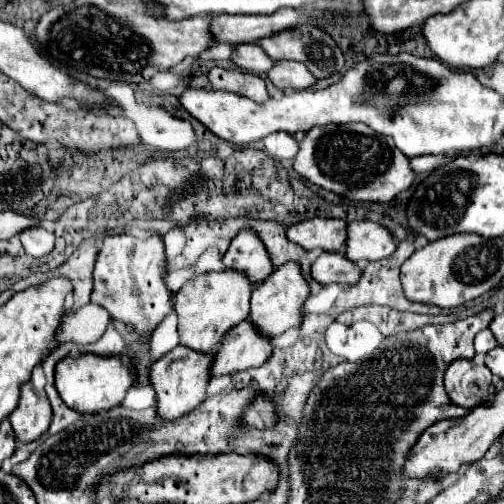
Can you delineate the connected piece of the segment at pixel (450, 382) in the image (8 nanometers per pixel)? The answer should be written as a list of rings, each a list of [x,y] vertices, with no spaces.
[[[456,359],[450,363],[444,375],[444,387],[450,401],[466,409],[478,407],[496,393],[490,369],[468,359]]]

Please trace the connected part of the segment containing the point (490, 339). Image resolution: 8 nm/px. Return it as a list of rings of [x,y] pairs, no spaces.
[[[484,329],[482,333],[478,333],[478,335],[476,335],[474,345],[476,345],[476,353],[486,355],[486,353],[490,353],[498,343],[496,343],[496,339],[494,339],[492,331],[490,331],[490,329]]]

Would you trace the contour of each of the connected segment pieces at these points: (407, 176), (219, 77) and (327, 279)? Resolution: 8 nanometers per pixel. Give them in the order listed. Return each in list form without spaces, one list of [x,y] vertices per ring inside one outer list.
[[[364,123],[310,129],[304,141],[300,141],[292,167],[310,183],[342,195],[352,203],[388,203],[398,193],[406,191],[414,181],[414,173],[408,167],[408,157],[396,149],[392,137],[378,135]]]
[[[214,67],[208,73],[210,85],[216,91],[232,91],[244,95],[256,103],[264,103],[268,99],[268,91],[264,81],[248,71],[228,71],[222,67]]]
[[[322,253],[310,267],[310,275],[320,285],[346,283],[354,285],[360,279],[360,267],[348,261],[342,253]]]

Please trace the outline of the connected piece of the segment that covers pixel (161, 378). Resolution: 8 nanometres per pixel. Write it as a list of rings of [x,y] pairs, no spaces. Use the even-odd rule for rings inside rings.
[[[182,345],[174,347],[162,359],[150,365],[150,385],[156,393],[156,407],[160,419],[172,421],[176,417],[182,417],[184,413],[190,413],[194,407],[198,407],[204,401],[204,391],[210,381],[210,365],[212,365],[212,355],[196,353]]]

